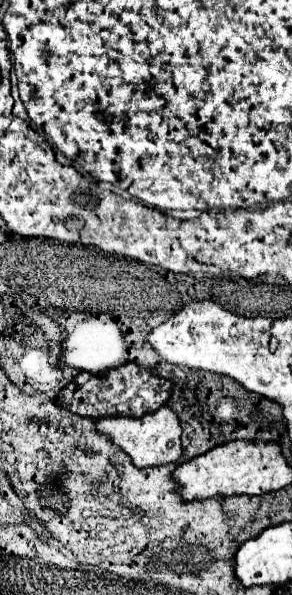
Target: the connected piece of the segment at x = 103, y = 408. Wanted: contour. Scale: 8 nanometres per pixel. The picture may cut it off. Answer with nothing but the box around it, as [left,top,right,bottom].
[56,364,172,420]

